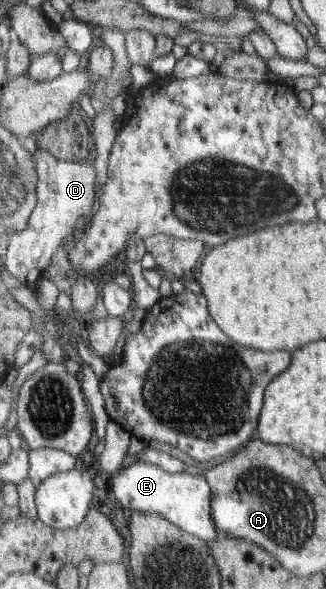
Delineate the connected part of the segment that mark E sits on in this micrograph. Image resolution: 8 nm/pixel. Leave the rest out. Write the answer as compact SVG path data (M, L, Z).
M137 459L135 462L128 462L126 467L112 475L108 482L112 490L111 497L114 497L120 506L124 506L124 511L157 513L177 524L185 532L198 536L208 543L224 537L217 530L212 518L213 493L210 483L203 475L194 473L192 469L172 474L156 464Z

